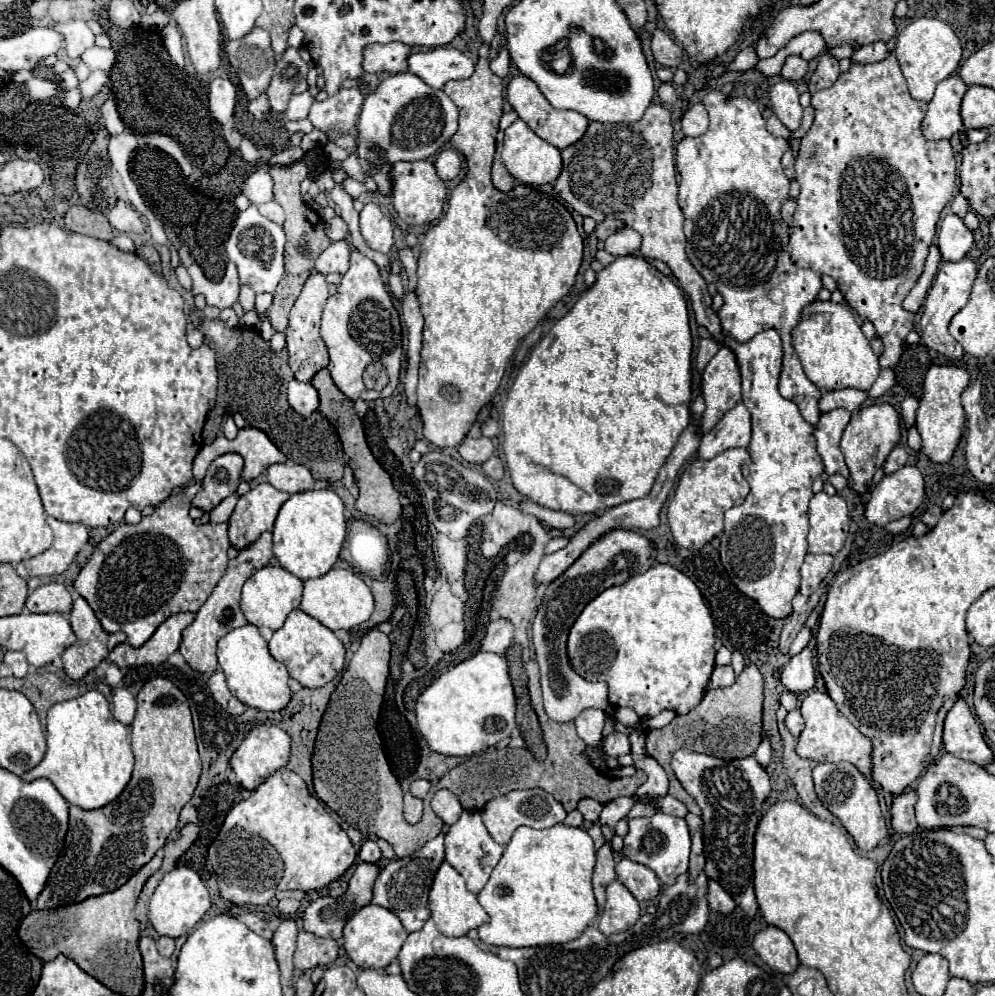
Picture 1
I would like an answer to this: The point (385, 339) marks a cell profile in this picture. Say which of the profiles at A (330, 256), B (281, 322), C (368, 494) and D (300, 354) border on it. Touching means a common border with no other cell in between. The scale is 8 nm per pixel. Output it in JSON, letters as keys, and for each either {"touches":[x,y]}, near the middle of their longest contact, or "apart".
{"A":{"touches":[348,261]},"B":"apart","C":{"touches":[337,386]},"D":{"touches":[320,335]}}

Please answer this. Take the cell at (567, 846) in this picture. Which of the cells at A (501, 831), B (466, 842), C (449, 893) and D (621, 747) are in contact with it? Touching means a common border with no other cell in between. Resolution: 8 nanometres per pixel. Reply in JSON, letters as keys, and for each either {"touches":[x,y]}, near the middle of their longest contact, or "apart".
{"A":{"touches":[531,827]},"B":{"touches":[492,871]},"C":{"touches":[484,910]},"D":"apart"}

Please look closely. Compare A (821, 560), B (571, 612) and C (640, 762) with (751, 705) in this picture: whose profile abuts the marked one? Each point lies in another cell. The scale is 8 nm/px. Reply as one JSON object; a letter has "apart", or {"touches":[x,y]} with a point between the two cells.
{"A":"apart","B":"apart","C":{"touches":[651,757]}}

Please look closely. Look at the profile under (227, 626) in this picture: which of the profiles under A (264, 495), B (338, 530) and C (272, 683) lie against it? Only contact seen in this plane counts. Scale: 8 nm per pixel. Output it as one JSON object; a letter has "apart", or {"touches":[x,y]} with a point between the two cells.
{"A":{"touches":[255,540]},"B":{"touches":[272,547]},"C":{"touches":[230,631]}}

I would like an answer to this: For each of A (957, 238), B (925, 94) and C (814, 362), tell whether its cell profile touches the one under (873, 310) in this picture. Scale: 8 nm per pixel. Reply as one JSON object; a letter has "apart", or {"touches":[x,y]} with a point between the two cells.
{"A":{"touches":[936,233]},"B":{"touches":[905,80]},"C":{"touches":[854,310]}}

